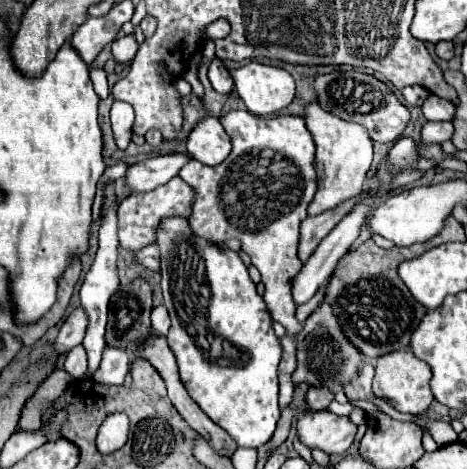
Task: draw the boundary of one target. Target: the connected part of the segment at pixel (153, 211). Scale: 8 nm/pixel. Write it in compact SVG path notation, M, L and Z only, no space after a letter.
M174 177L172 181L156 187L150 193L134 193L134 195L126 197L118 207L118 239L120 245L136 251L136 249L142 249L142 247L154 243L156 241L156 225L168 215L190 217L192 203L194 203L194 191L180 177Z

